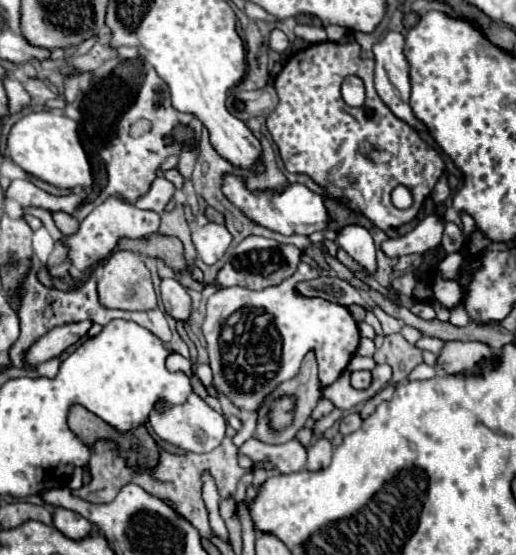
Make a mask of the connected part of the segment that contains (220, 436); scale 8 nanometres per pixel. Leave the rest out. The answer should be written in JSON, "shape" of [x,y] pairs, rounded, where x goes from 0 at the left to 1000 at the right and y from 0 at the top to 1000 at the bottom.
{"shape":[[[374,708],[366,723],[347,733],[324,737],[316,726],[304,726],[304,741],[293,744],[293,769],[316,795],[328,795],[359,813],[401,816],[401,813],[413,813],[436,791],[440,755],[428,744],[413,741],[386,712]]]}

